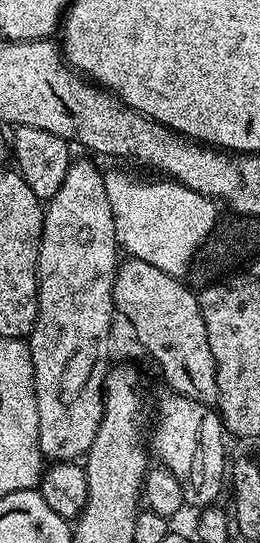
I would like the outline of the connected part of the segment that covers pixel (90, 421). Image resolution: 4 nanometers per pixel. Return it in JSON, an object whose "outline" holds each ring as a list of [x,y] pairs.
{"outline":[[[73,159],[51,198],[44,204],[44,225],[38,254],[38,310],[26,343],[34,366],[38,402],[38,442],[45,461],[83,457],[98,434],[104,413],[104,380],[108,377],[108,343],[112,340],[112,287],[118,267],[114,214],[106,198],[104,172],[88,160]]]}

